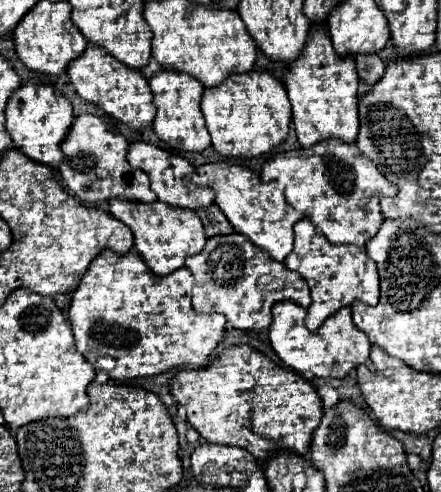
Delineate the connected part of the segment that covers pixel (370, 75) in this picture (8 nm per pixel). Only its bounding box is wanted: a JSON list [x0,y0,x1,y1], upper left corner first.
[356,56,386,86]

